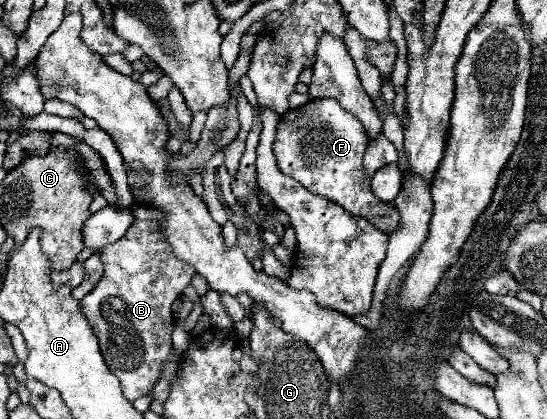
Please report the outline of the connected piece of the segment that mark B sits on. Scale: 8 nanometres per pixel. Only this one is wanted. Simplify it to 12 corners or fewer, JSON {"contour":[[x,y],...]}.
{"contour":[[153,220],[101,248],[79,308],[127,400],[171,354],[195,270]]}

